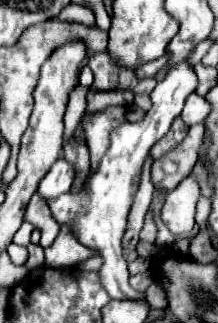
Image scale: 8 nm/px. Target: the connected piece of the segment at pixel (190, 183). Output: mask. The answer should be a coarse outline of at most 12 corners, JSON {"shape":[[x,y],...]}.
{"shape":[[186,176],[166,198],[162,220],[184,238],[194,228],[200,184]]}

